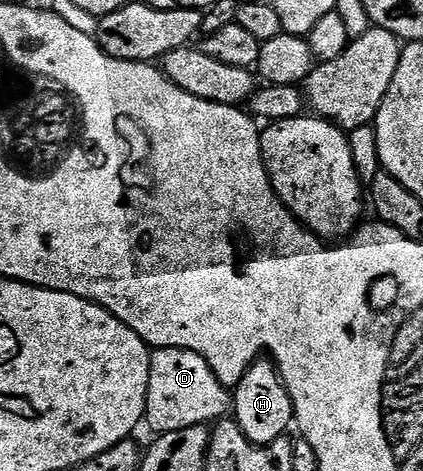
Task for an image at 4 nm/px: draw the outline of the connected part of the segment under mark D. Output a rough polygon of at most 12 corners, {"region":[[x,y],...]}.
{"region":[[151,351],[146,426],[208,426],[230,390],[198,352]]}

